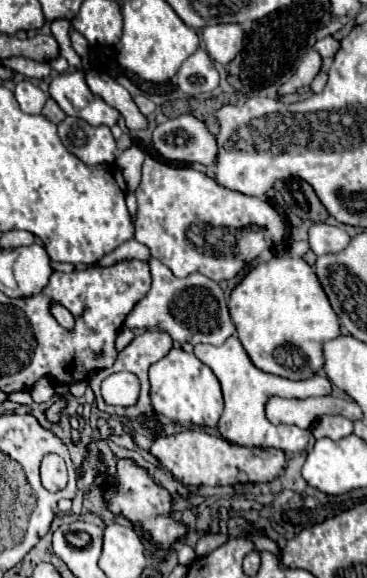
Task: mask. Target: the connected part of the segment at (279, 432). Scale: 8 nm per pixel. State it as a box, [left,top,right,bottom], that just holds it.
[194,337,330,453]

